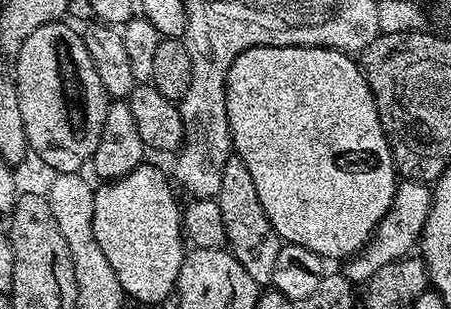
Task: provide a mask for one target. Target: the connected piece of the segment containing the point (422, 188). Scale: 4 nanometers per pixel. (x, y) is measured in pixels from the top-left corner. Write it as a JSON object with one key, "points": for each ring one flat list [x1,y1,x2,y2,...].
{"points":[[400,180,395,186,393,203,389,211,381,219,370,241,368,241,354,257,346,258,341,272,352,283,365,283,381,267,408,256,418,246,419,236,423,234,425,219,429,219,433,189,430,184,421,181]]}

